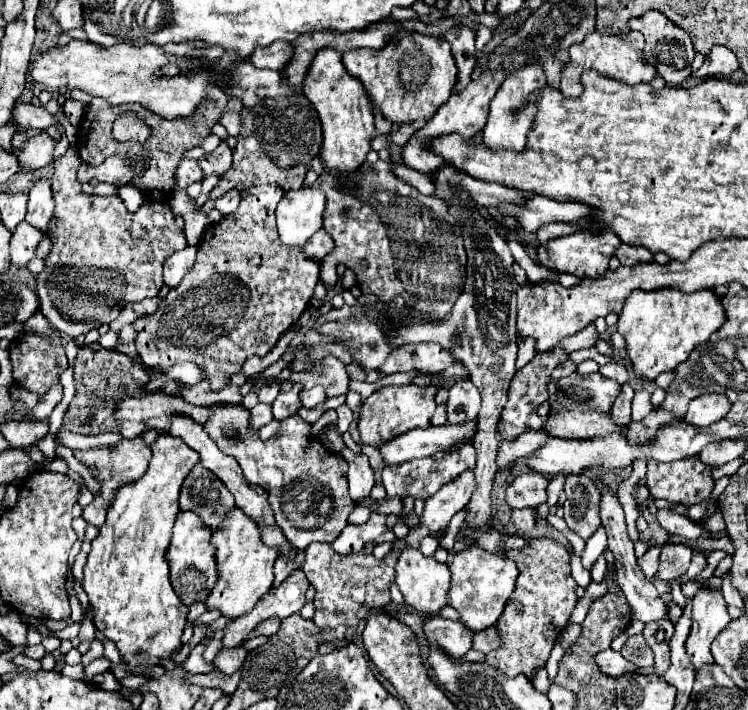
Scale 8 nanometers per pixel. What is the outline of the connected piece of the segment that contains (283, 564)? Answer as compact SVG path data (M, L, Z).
M298 551L298 555L294 559L286 559L286 557L278 557L276 559L276 565L274 565L274 587L278 587L294 569L296 569L296 563L302 563L304 559L304 551Z

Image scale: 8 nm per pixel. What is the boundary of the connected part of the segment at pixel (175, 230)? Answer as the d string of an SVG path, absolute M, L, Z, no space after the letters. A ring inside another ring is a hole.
M70 145L66 155L54 163L52 175L52 195L54 195L54 219L50 221L50 231L46 233L52 241L52 249L48 257L44 257L44 269L36 277L36 293L40 297L40 313L46 321L58 329L62 335L78 337L86 335L90 329L98 329L102 325L110 325L118 311L132 303L142 301L146 297L156 297L162 289L162 265L164 261L186 247L186 237L182 229L174 221L174 213L166 203L146 201L136 213L130 213L122 199L116 195L96 197L86 195L80 189L76 179L76 171L80 165L80 157L76 145Z

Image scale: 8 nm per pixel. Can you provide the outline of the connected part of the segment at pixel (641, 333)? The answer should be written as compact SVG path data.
M654 289L632 291L624 301L618 317L618 333L626 339L626 351L638 377L654 381L664 371L674 371L690 351L710 339L714 331L726 321L720 297L706 289L694 293L682 293L678 289Z

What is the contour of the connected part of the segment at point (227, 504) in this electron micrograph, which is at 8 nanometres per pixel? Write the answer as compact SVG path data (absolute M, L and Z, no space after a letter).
M194 465L182 483L180 509L192 509L212 531L216 531L230 507L234 507L234 497L222 481L202 465Z

